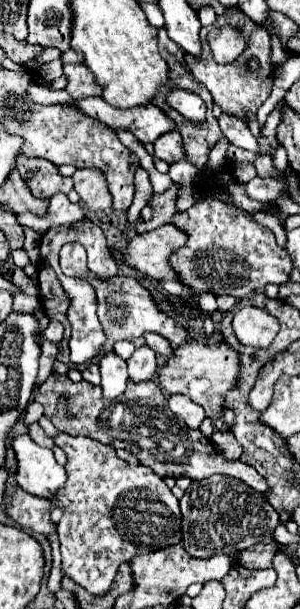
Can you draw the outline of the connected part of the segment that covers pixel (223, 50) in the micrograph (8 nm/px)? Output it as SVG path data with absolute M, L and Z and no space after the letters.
M223 27L217 31L211 29L207 41L211 45L215 61L219 61L219 63L231 63L245 49L245 41L243 41L241 33L231 27Z

